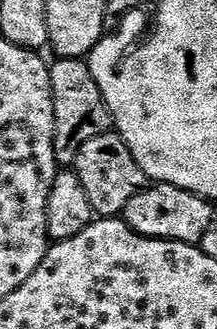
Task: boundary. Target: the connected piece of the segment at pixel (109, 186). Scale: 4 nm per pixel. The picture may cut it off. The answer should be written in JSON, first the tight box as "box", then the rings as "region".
{"box":[75,133,151,217],"region":[[[116,133],[91,137],[91,141],[79,149],[75,170],[79,181],[83,181],[83,189],[87,189],[87,201],[91,201],[94,212],[101,217],[120,216],[127,201],[131,201],[131,197],[138,195],[151,183],[143,169],[139,169],[135,157],[131,157],[131,149],[127,149]]]}

